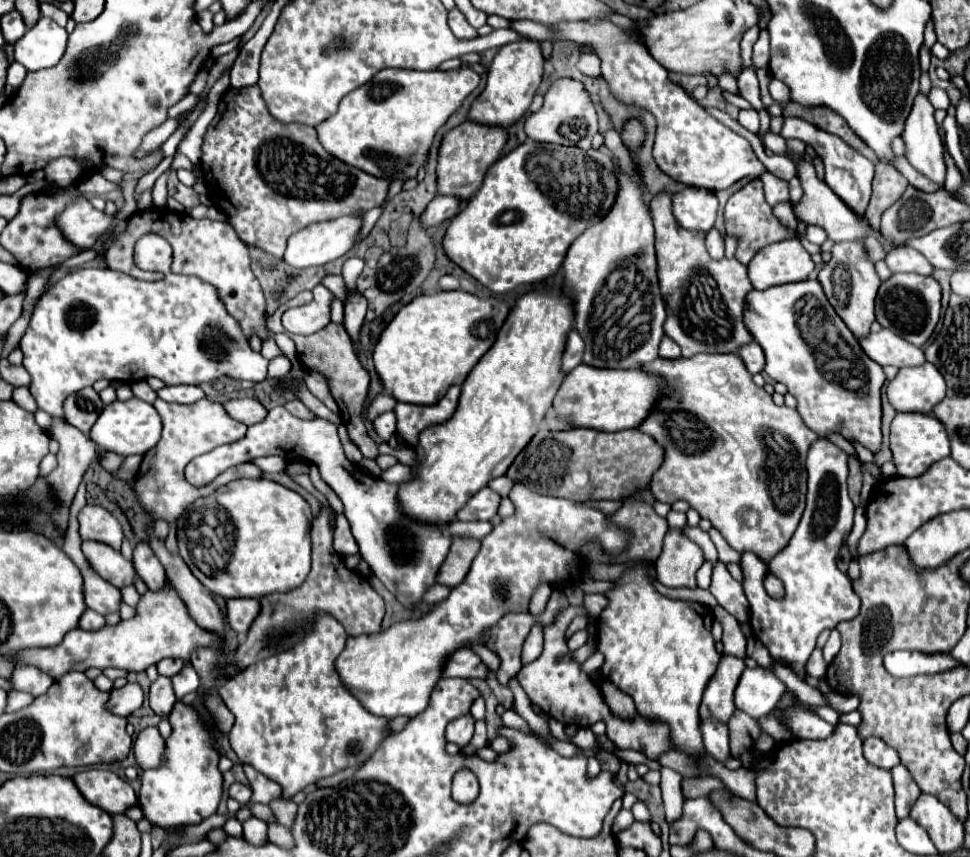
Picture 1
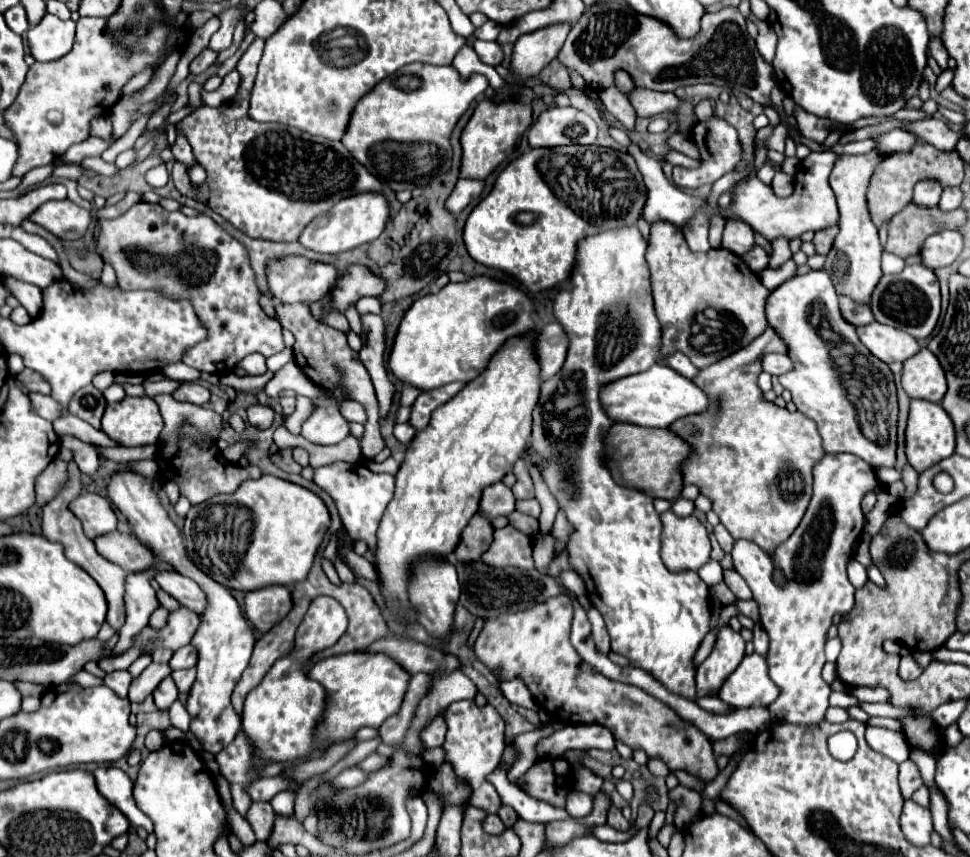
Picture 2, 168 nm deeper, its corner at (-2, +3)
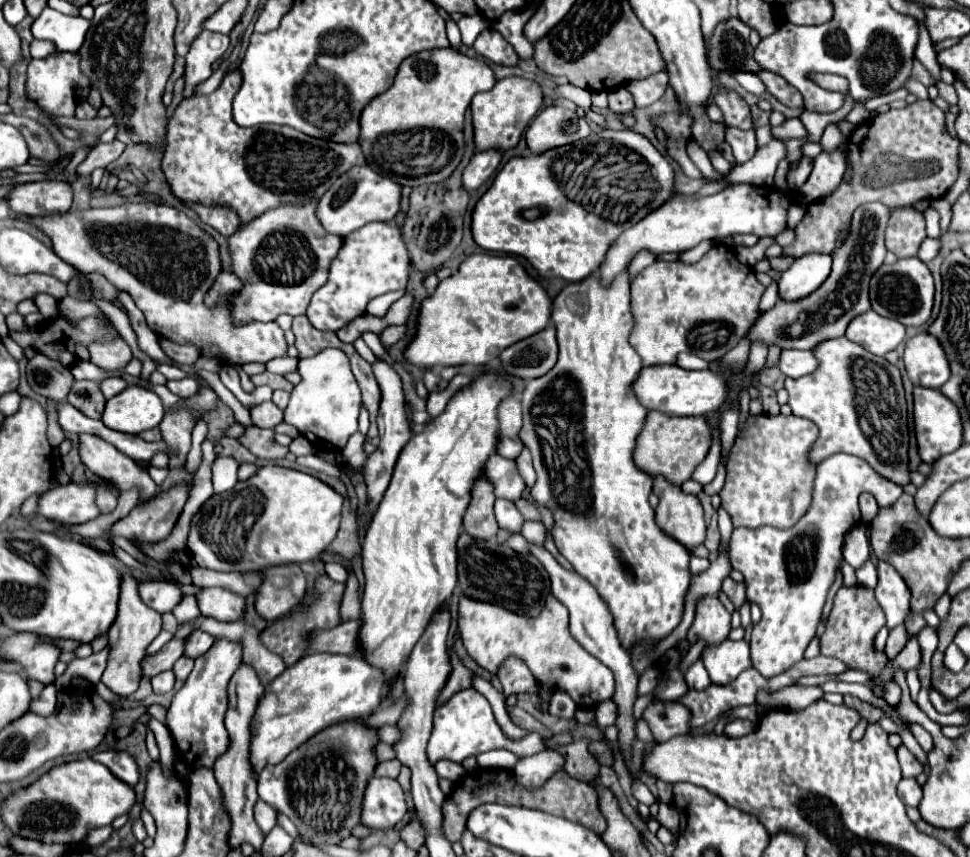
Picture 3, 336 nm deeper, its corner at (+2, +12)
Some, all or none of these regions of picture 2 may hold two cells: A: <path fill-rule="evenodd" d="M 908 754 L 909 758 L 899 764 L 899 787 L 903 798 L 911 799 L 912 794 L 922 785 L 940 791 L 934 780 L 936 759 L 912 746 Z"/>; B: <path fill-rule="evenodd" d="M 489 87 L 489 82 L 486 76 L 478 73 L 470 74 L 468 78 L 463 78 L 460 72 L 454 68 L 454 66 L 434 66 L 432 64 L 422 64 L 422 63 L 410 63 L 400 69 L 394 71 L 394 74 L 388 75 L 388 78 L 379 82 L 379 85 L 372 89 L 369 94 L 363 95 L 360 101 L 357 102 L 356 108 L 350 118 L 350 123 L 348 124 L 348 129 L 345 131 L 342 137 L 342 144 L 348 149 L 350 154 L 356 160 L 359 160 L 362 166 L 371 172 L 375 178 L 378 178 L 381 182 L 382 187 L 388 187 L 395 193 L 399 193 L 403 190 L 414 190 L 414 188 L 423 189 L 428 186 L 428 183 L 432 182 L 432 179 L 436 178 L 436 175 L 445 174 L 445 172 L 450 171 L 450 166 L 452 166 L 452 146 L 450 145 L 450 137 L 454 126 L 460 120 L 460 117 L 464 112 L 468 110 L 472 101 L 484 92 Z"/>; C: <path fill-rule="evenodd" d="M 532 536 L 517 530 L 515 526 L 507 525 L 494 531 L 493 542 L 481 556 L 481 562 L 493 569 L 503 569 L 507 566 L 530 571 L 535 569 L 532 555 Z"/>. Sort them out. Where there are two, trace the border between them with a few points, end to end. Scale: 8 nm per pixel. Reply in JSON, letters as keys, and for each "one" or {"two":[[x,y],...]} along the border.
{"A":{"two":[[908,759],[916,765],[924,784]]},"B":"one","C":"one"}

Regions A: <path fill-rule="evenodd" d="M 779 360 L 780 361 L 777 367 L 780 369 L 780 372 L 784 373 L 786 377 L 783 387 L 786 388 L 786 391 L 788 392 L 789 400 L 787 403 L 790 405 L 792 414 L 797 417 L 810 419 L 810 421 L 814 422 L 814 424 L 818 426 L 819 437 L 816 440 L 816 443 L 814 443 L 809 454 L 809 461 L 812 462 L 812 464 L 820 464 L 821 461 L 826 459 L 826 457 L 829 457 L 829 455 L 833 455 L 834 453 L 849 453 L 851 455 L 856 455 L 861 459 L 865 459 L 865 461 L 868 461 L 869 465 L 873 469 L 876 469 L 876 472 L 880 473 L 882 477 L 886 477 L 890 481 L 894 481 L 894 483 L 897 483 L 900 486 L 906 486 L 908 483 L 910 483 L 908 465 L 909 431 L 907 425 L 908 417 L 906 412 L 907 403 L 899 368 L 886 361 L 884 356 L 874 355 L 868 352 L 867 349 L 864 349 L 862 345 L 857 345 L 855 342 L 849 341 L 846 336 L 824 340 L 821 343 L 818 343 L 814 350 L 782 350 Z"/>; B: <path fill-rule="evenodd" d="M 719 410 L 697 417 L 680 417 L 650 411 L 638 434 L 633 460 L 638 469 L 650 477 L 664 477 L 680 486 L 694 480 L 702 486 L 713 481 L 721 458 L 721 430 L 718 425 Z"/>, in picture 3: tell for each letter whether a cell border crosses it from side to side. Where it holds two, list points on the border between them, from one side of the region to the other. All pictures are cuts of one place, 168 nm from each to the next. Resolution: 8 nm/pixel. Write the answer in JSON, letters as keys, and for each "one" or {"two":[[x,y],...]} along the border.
{"A":{"two":[[812,350],[811,353],[815,358],[816,367],[808,374],[786,377]]},"B":{"two":[[703,415],[710,427],[711,440],[704,458],[690,476],[691,479]]}}

